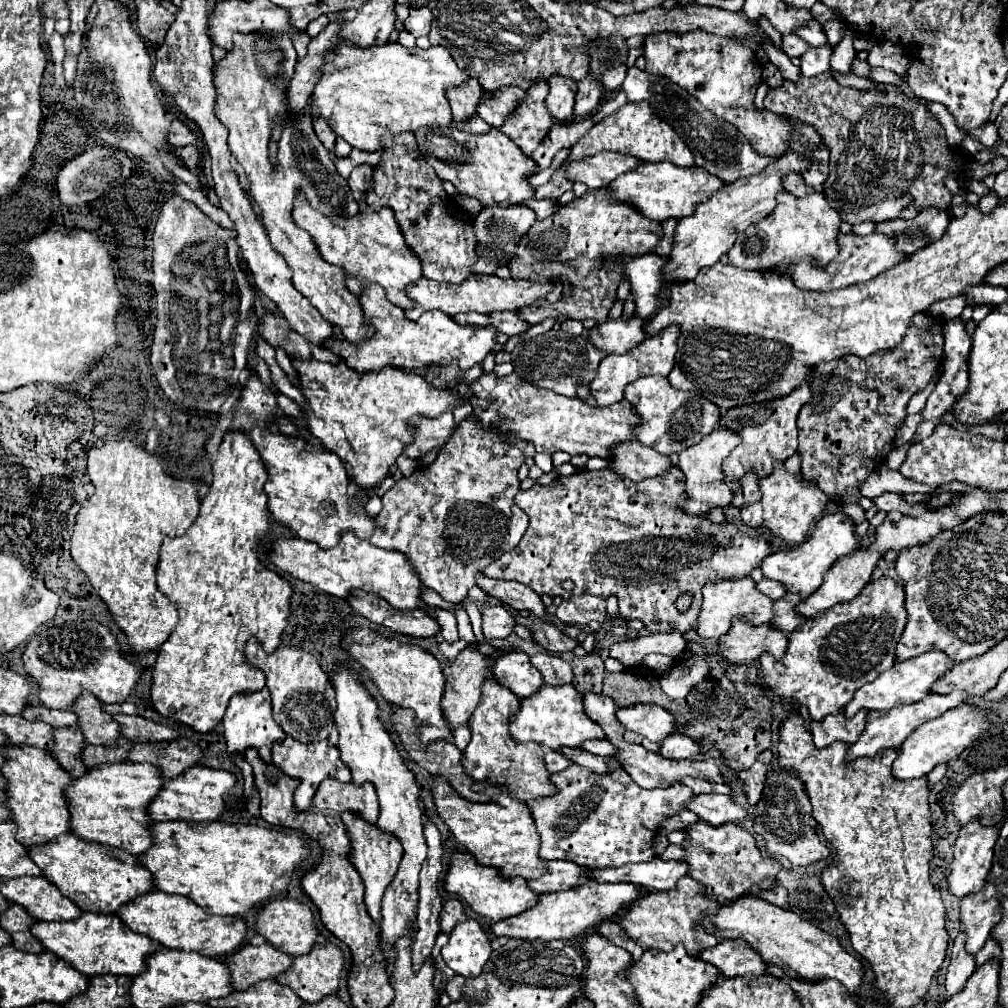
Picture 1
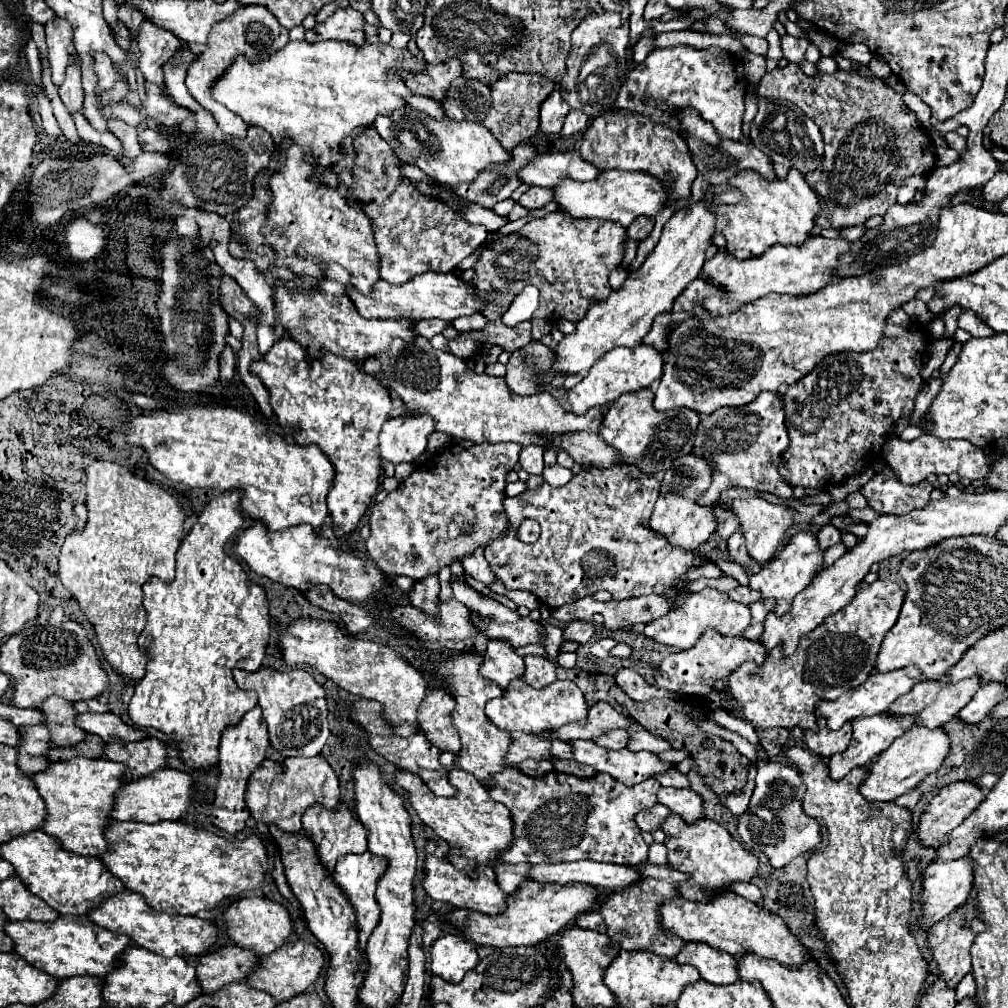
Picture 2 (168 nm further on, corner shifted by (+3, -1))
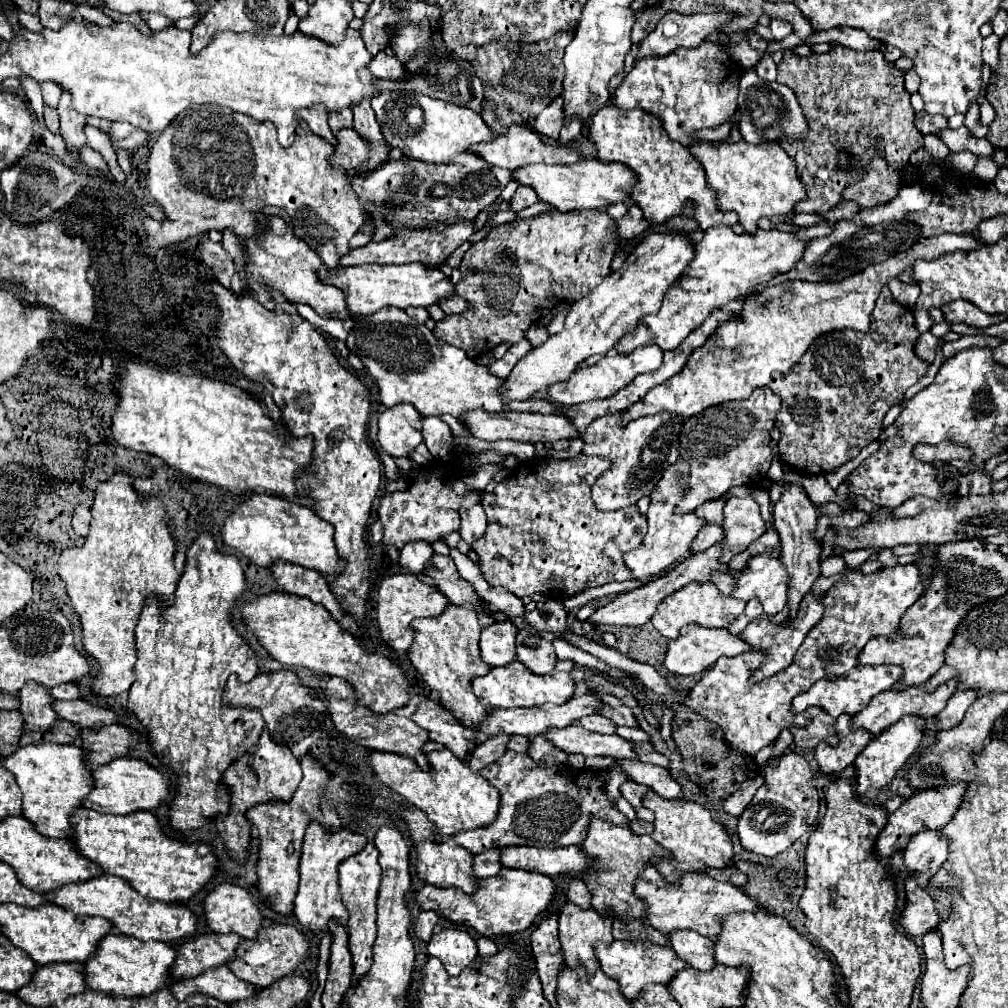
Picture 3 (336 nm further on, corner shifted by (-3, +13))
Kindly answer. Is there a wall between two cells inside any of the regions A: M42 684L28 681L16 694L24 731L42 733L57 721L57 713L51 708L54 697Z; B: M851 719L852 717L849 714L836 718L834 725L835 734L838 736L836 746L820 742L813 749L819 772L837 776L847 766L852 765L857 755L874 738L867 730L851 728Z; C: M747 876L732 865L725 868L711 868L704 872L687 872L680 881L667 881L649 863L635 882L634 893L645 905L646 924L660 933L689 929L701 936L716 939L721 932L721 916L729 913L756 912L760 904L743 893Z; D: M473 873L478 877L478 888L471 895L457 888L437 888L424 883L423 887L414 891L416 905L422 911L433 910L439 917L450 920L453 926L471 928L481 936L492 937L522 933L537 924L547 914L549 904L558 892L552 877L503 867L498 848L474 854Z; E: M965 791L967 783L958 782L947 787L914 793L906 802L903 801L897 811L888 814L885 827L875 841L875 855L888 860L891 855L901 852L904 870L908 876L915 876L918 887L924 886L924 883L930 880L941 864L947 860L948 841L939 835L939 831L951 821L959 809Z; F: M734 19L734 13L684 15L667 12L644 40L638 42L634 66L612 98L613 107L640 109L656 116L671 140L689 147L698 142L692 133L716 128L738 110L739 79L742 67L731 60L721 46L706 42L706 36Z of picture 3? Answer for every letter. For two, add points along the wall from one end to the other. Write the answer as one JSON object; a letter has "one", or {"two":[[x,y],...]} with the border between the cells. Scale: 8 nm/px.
{"A":"one","B":"one","C":{"two":[[704,873],[719,881],[726,881],[741,887]]},"D":{"two":[[504,867],[496,875],[478,879]]},"E":{"two":[[938,831],[935,829],[925,829],[917,832],[904,845],[901,852]]},"F":{"two":[[705,41],[694,47],[677,47],[666,55],[651,55],[635,60]]}}

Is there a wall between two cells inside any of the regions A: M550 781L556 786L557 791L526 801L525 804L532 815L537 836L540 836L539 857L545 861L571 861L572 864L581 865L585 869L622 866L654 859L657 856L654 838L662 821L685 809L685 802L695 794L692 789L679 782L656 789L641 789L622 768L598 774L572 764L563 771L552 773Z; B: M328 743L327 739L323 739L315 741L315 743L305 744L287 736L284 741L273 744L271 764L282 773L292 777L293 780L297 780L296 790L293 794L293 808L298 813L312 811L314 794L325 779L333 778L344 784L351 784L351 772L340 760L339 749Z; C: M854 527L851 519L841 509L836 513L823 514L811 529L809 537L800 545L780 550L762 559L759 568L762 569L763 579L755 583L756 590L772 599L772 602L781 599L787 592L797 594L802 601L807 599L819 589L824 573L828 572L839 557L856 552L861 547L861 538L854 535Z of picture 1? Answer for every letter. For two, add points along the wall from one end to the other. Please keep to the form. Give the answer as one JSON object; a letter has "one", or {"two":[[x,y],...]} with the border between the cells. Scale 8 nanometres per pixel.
{"A":"one","B":"one","C":{"two":[[763,578],[778,581],[786,592]]}}

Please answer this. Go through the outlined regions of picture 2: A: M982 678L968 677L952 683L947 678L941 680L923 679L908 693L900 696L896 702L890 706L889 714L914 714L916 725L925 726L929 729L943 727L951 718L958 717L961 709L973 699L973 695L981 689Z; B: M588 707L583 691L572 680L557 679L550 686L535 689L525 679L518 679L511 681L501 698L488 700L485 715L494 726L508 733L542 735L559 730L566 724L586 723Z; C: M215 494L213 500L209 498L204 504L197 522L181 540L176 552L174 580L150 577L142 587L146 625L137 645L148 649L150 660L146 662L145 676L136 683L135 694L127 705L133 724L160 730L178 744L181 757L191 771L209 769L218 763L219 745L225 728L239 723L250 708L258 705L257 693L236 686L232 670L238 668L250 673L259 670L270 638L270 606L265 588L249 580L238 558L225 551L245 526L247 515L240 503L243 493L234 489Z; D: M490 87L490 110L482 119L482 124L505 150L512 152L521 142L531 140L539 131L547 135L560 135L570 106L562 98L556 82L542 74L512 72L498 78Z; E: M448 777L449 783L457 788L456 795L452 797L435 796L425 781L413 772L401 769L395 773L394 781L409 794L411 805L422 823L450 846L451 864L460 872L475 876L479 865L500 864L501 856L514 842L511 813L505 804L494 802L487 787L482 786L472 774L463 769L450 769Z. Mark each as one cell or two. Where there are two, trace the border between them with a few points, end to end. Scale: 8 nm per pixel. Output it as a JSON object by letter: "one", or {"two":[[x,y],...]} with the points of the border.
{"A":"one","B":"one","C":"one","D":{"two":[[556,85],[540,103],[539,130]]},"E":"one"}

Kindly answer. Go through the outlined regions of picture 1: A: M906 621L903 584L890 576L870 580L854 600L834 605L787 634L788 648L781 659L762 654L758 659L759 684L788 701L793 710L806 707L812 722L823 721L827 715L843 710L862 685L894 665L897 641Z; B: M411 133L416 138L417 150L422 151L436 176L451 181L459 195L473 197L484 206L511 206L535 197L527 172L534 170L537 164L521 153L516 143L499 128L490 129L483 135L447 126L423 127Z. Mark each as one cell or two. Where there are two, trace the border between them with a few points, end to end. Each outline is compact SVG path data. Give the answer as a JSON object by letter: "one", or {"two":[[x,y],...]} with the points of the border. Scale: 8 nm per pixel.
{"A":"one","B":"one"}

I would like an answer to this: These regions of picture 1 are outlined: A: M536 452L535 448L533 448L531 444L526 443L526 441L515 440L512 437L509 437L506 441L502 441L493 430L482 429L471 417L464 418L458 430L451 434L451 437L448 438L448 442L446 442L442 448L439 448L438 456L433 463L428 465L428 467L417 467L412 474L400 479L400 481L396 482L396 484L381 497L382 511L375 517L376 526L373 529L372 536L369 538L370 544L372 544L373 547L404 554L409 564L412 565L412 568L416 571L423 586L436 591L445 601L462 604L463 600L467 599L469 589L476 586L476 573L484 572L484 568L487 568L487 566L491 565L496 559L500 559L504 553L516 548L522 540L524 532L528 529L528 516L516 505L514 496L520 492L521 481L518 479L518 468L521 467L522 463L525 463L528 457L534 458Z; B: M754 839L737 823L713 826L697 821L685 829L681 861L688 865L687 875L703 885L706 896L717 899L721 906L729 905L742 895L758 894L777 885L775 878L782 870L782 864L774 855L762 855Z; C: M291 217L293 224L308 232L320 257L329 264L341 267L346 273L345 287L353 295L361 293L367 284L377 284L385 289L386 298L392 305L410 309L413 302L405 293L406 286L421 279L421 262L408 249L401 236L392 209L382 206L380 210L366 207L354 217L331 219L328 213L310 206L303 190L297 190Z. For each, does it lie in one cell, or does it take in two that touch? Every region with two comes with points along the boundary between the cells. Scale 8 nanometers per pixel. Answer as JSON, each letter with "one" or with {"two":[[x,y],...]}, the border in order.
{"A":"one","B":"one","C":"one"}

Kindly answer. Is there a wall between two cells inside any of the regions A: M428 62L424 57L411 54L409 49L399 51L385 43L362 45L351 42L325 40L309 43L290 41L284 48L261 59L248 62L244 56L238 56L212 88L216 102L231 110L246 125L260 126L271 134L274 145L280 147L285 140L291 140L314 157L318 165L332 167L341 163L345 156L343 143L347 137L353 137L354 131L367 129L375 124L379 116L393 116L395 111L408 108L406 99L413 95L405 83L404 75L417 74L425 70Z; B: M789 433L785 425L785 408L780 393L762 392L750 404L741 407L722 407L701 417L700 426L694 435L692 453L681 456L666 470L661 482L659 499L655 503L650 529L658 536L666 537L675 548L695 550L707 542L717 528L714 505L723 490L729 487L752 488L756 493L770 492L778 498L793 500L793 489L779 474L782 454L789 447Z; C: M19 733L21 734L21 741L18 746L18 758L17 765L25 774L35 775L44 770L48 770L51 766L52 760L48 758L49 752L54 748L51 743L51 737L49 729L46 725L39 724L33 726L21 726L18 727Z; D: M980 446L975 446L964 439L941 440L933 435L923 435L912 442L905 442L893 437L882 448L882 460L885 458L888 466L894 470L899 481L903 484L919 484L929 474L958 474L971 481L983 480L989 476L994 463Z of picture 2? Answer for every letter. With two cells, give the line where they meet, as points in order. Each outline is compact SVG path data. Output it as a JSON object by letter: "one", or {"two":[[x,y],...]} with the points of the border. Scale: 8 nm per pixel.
{"A":"one","B":{"two":[[692,453],[702,456],[711,470],[708,488],[697,500],[713,507]]},"C":"one","D":"one"}

